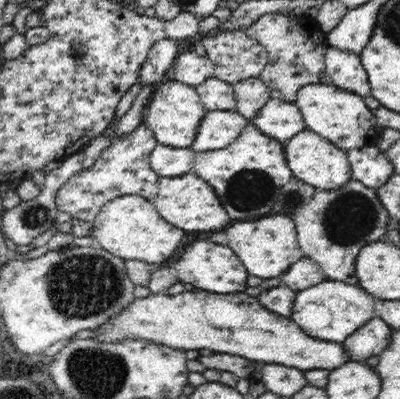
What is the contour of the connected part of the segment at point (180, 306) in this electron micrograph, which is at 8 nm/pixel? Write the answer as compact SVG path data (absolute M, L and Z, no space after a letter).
M195 288L177 295L159 293L134 299L134 302L123 310L122 314L112 317L98 328L94 338L100 339L101 342L121 342L121 339L125 337L146 339L149 342L159 343L161 346L185 351L209 349L217 354L240 355L248 360L265 364L283 364L287 367L296 367L301 371L309 371L317 367L333 370L349 361L341 343L323 343L318 339L311 339L295 325L293 319L269 311L263 307L258 298L241 291L219 294Z

